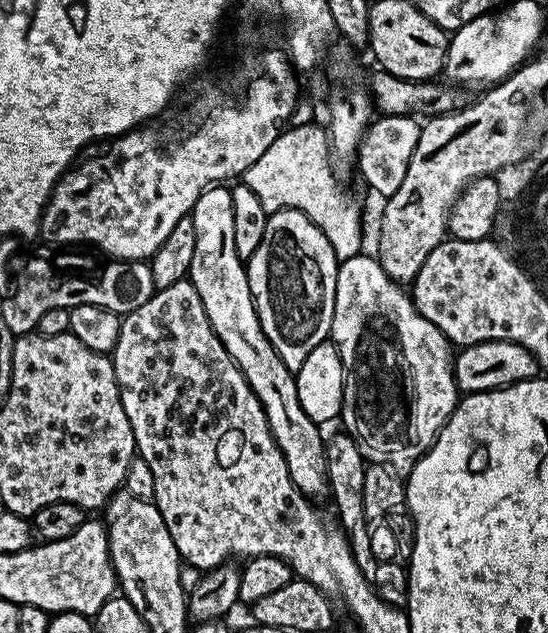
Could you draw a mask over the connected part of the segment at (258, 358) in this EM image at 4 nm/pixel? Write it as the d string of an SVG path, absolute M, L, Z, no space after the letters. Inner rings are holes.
M219 184L202 191L190 216L196 238L188 277L198 291L198 299L202 299L202 307L214 327L214 335L218 335L222 347L226 347L246 383L250 383L254 395L262 403L268 426L286 459L292 482L309 499L325 496L328 493L324 454L326 437L320 434L321 426L310 420L306 411L302 411L302 403L298 403L296 374L286 367L286 363L282 363L270 339L266 339L266 331L262 331L250 291L248 270L234 248L234 199L231 188Z

